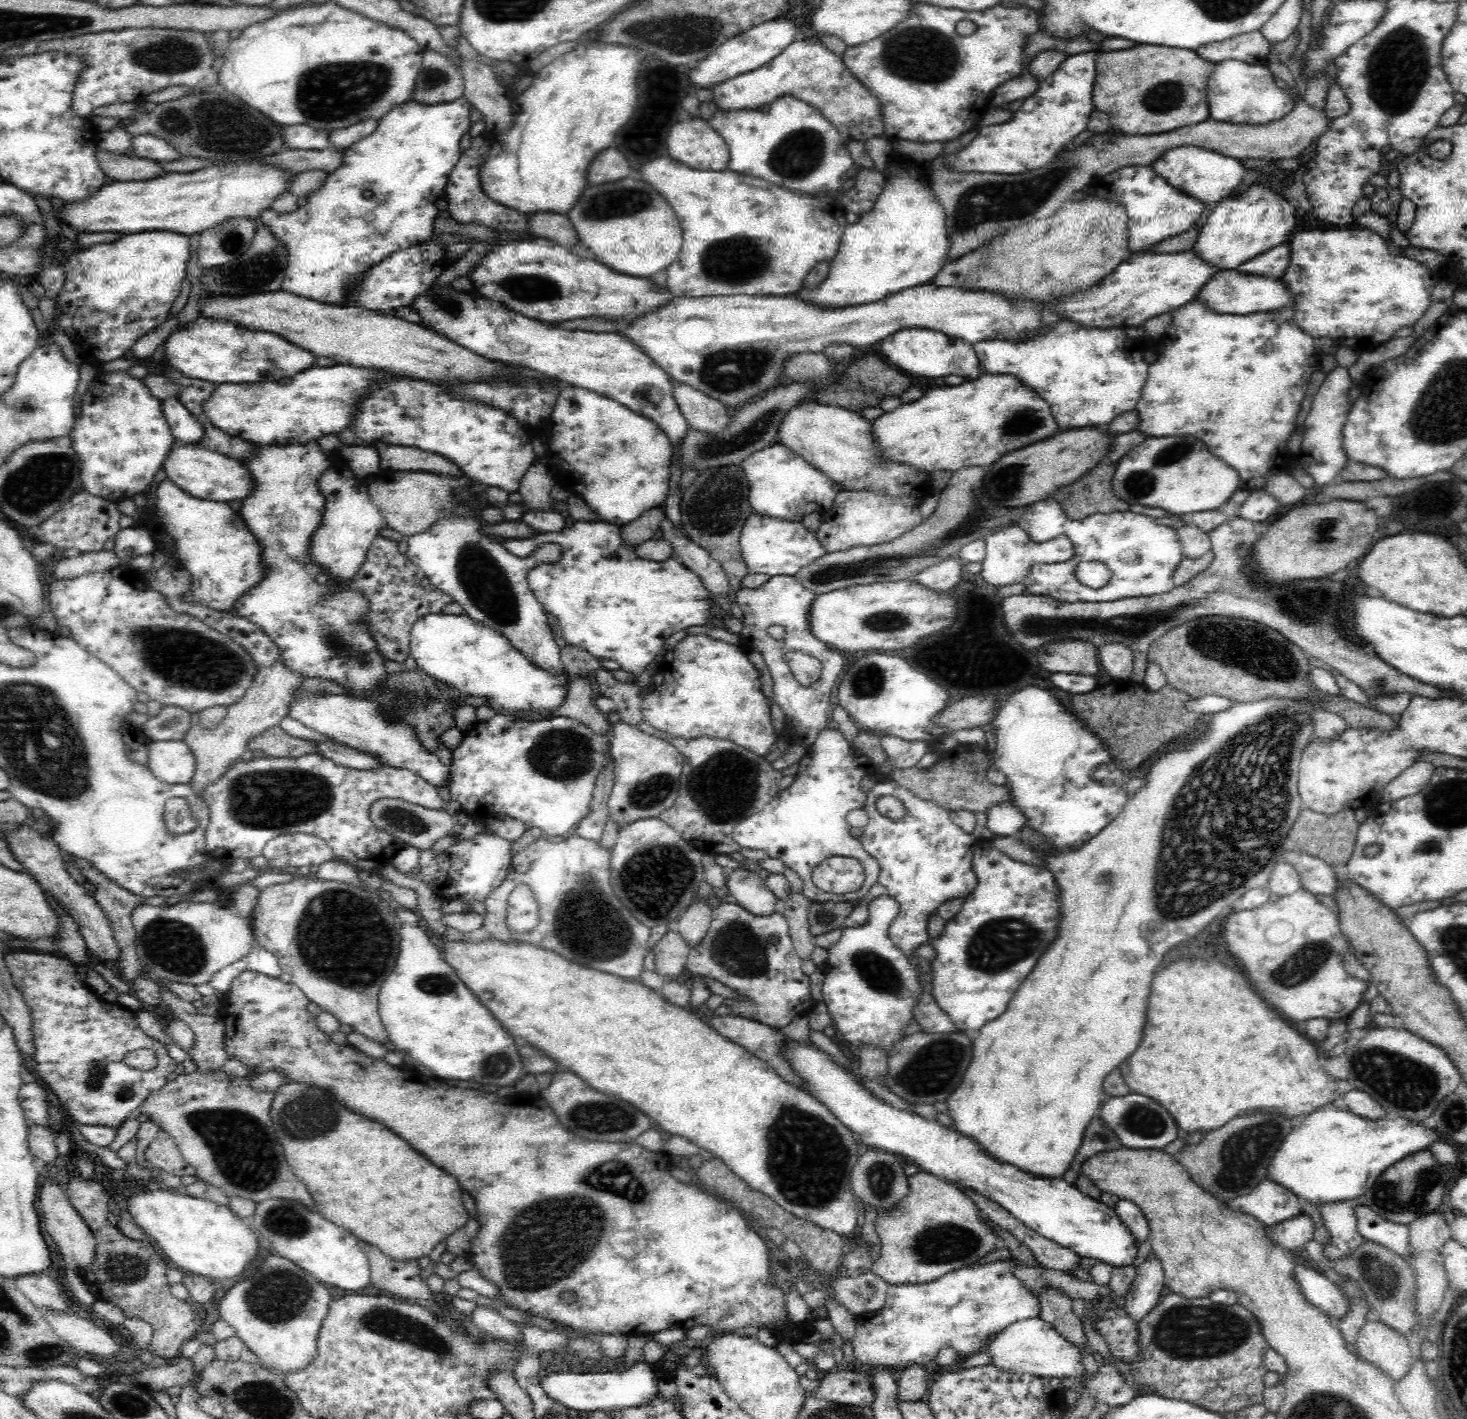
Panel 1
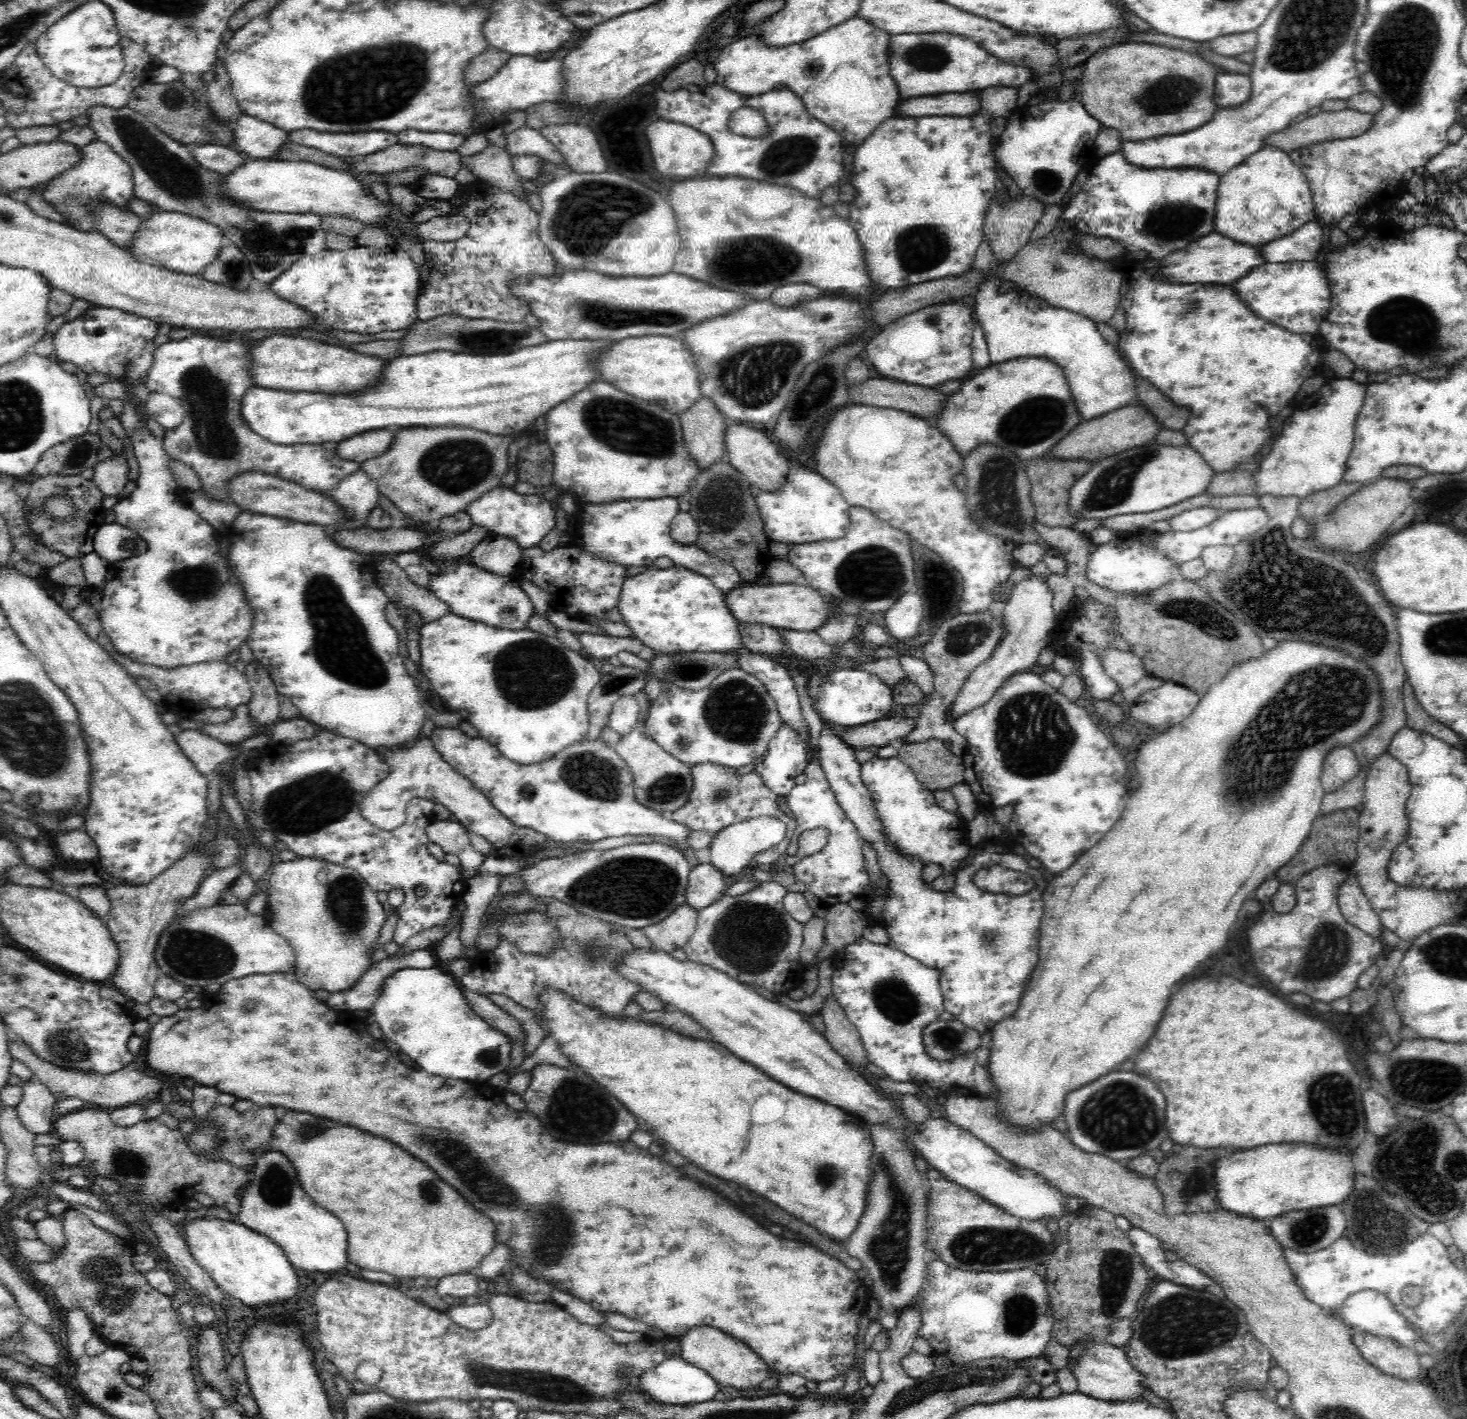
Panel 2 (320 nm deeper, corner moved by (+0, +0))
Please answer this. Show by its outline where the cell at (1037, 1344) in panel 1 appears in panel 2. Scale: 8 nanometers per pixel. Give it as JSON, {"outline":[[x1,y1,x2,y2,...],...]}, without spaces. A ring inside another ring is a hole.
{"outline":[[1088,1343,1078,1354,1076,1366,1070,1364,1070,1368,1078,1380,1077,1390,1098,1400,1125,1401,1142,1397,1142,1393,1149,1388,1145,1376,1129,1361,1128,1355,1120,1347,1110,1346,1110,1343]]}

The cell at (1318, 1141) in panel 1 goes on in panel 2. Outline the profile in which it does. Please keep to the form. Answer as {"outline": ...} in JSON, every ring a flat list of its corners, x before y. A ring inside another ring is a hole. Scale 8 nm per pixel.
{"outline":[[1294,1142,1267,1144,1230,1154,1213,1165,1212,1181,1220,1209,1269,1220,1288,1211,1342,1204,1352,1194,1352,1174,1350,1154]]}

